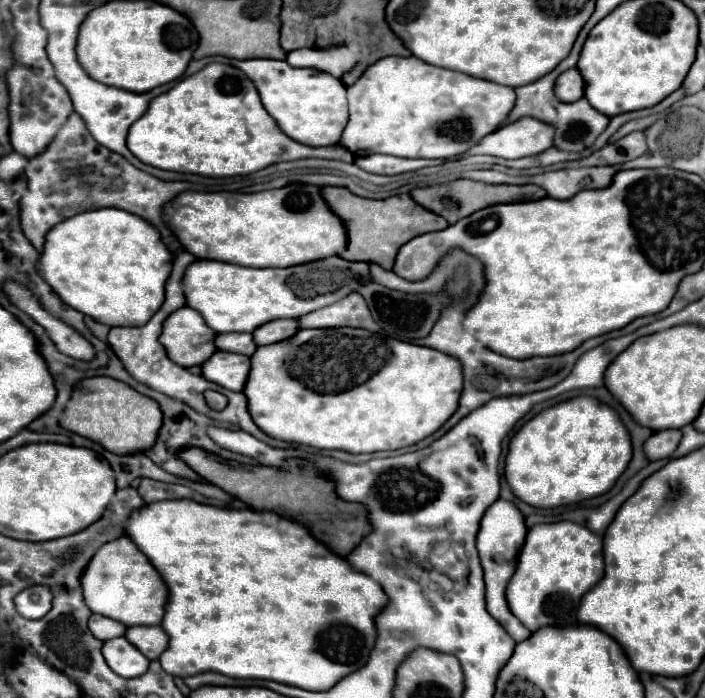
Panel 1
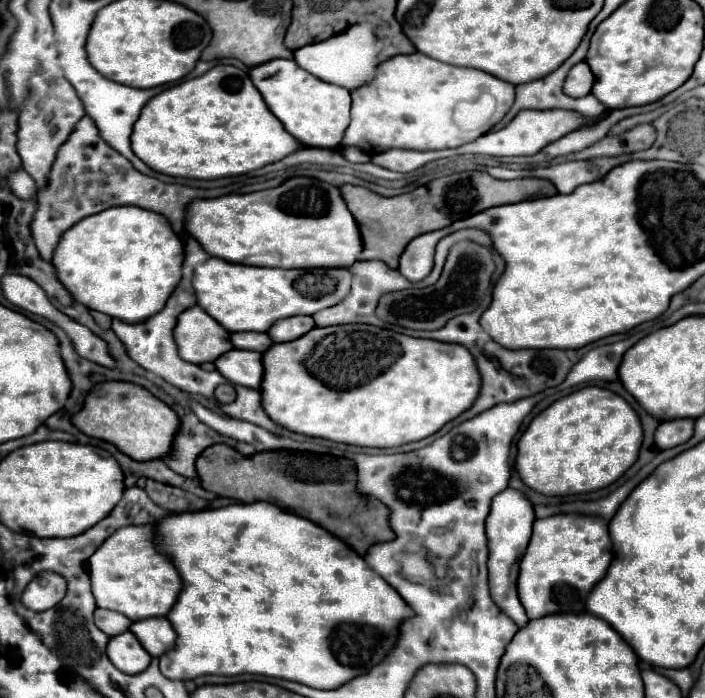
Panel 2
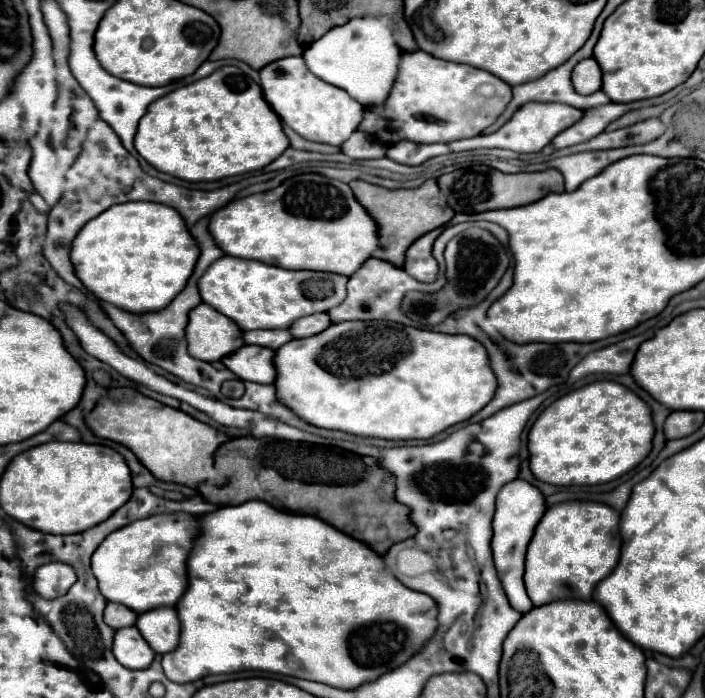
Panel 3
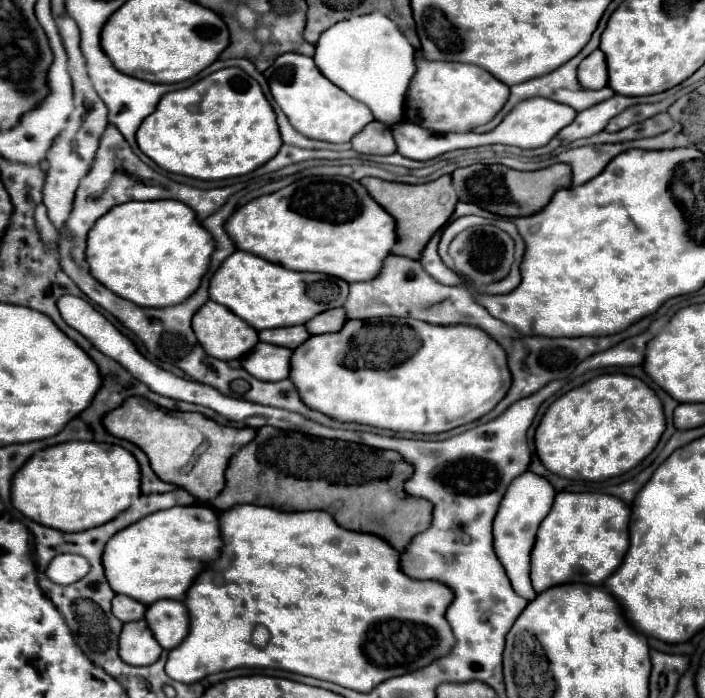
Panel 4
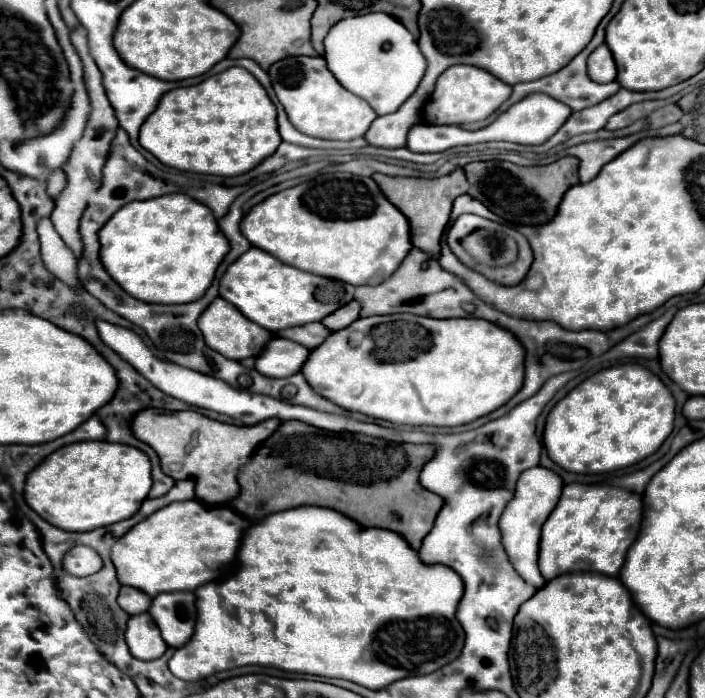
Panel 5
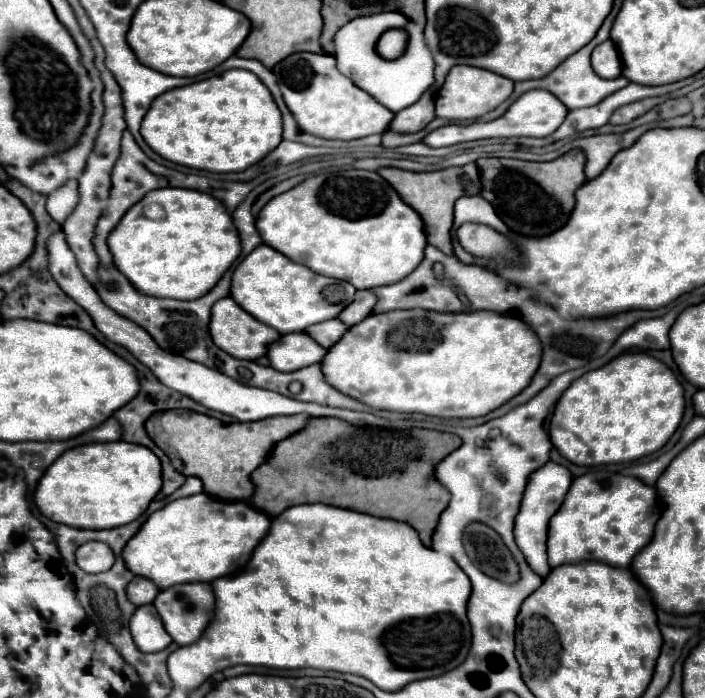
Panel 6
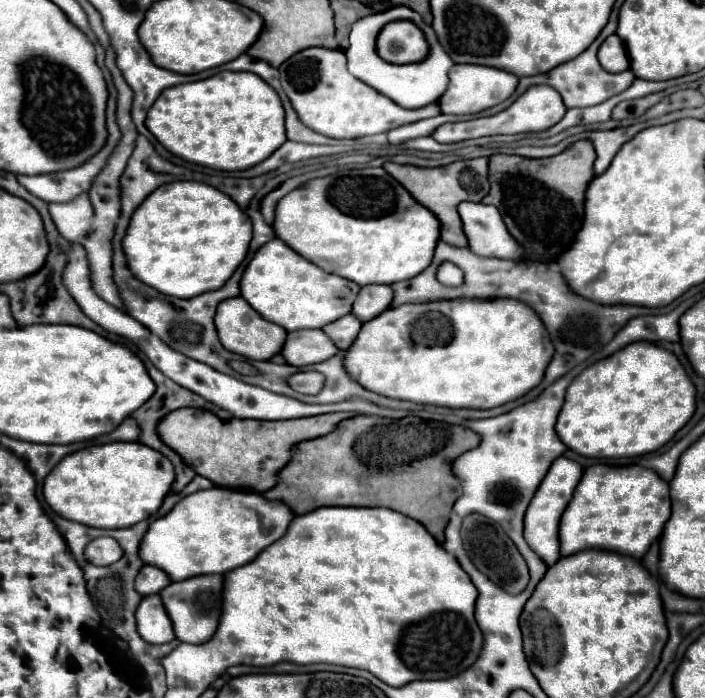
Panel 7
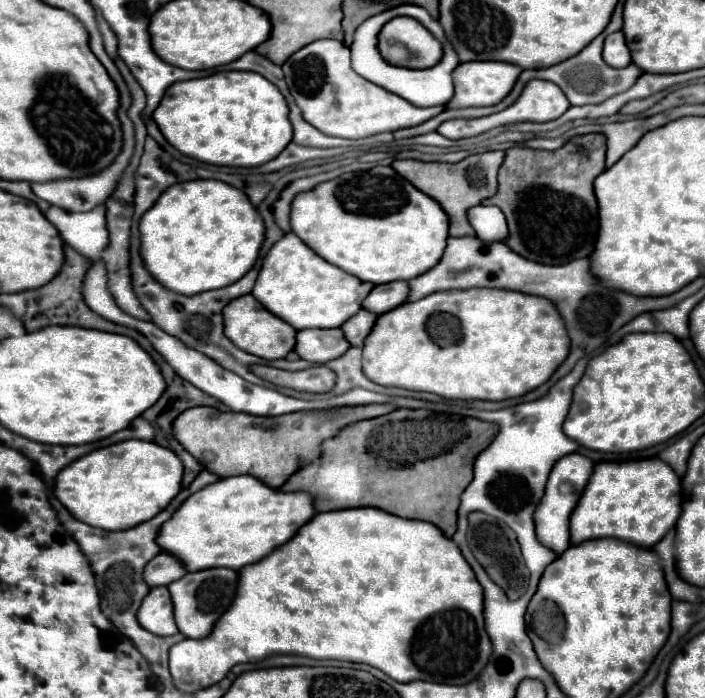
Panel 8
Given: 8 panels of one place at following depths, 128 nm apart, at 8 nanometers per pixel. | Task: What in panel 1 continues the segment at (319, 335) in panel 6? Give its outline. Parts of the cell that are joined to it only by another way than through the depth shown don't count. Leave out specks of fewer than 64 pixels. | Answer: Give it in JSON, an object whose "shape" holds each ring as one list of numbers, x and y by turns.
{"shape":[[218,334,214,338,218,350,234,352,242,356,252,356,256,352,256,344,252,342,252,334]]}

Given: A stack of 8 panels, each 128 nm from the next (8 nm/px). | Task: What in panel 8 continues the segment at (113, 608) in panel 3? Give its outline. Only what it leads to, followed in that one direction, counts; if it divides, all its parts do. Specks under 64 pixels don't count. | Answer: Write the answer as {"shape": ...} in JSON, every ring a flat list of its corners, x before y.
{"shape":[[160,552,156,558,152,558,152,562,148,562,144,570,144,582,148,582,150,588,168,586,174,580,180,580,184,574,184,566,174,556]]}

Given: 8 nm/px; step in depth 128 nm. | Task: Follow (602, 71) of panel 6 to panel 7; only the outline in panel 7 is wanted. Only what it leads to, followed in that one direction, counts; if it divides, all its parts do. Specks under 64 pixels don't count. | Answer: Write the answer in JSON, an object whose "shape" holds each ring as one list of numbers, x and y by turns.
{"shape":[[616,34,608,36,600,50,598,50,598,62,600,66,606,70,606,72,624,72,628,70,628,56,626,56,626,50,624,50,624,44,620,42,620,38]]}

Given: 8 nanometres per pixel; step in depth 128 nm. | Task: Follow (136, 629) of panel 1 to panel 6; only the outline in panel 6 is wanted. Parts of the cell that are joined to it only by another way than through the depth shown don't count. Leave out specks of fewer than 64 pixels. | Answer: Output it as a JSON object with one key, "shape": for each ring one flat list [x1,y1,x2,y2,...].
{"shape":[[178,584,160,592,154,600,154,606,162,618,166,632,172,636,172,640,178,646,188,646,188,644,194,644,202,636,208,622,212,620,214,594,212,594,210,584]]}

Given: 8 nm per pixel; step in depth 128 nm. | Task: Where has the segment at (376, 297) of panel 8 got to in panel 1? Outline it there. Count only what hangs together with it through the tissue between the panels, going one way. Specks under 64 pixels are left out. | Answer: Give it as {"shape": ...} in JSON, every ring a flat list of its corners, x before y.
{"shape":[[272,320,262,324,260,328,256,328,252,332,256,346,264,346,264,344,274,344,274,342,282,342,290,336,294,336,298,330,296,320]]}

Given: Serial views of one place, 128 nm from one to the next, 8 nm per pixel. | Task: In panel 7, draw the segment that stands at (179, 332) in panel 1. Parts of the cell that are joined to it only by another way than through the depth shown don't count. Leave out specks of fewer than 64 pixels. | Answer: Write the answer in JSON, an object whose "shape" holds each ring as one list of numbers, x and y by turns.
{"shape":[[236,296,236,298,228,298,228,300,222,300,218,304,218,310,216,310,216,318,214,318,214,324,216,324,216,332,218,332,218,338,222,342,222,346,234,354,240,354,248,360,270,360,274,354,280,352,280,346,284,344,284,338,286,338,286,330,264,320,244,298]]}

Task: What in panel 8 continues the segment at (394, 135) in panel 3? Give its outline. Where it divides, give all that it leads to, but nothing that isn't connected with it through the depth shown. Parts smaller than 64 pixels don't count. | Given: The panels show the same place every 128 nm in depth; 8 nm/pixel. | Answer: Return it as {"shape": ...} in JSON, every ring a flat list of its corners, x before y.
{"shape":[[464,62,452,72,454,96,446,108,492,106,512,90,520,68,506,62]]}

